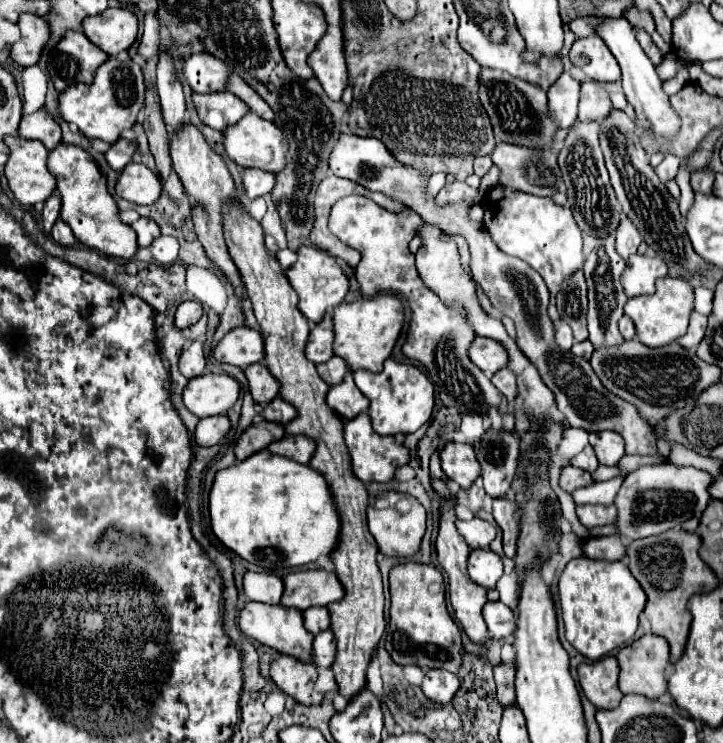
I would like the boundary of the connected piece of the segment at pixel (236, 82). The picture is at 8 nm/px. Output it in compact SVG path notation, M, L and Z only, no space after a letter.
M232 75L232 77L230 77L228 91L234 93L234 95L238 95L238 97L250 107L250 111L254 111L256 115L260 115L262 119L268 119L268 121L274 119L274 113L272 113L270 105L268 105L240 75Z

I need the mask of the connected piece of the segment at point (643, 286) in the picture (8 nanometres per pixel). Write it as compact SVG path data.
M632 255L626 261L622 287L628 297L636 295L652 295L654 293L654 281L658 277L666 277L668 267L660 257L648 257L648 255Z

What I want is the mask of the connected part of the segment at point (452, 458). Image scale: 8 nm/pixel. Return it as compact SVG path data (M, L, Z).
M450 441L444 445L440 459L442 459L442 471L446 473L446 477L458 483L462 489L470 489L470 485L480 475L480 463L476 459L472 445Z

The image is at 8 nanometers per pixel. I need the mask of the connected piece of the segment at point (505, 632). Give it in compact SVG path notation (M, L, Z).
M488 601L484 605L484 621L492 639L504 639L516 631L514 613L502 601Z

